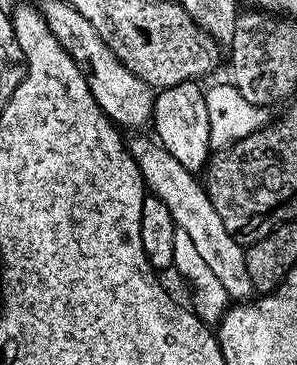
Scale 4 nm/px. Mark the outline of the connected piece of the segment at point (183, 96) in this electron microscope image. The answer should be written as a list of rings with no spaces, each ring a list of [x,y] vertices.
[[[195,81],[180,83],[177,86],[160,90],[154,96],[153,118],[151,120],[154,136],[161,147],[194,175],[200,174],[213,148],[210,145],[210,126],[208,124],[208,110],[205,91],[199,89],[200,84]]]

